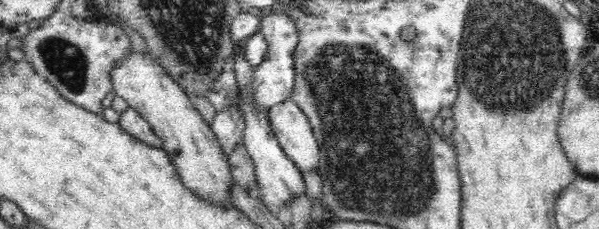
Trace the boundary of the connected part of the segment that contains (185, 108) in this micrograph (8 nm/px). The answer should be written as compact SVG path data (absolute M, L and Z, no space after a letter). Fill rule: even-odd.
M130 48L123 58L112 64L109 77L110 82L112 82L113 94L124 99L128 102L129 108L140 113L140 116L152 126L155 134L162 139L162 148L168 153L172 162L176 164L178 174L184 180L184 184L190 190L196 190L198 196L204 196L204 198L208 198L212 202L231 204L227 201L227 195L230 184L234 181L230 173L229 162L224 160L222 150L218 146L218 139L215 138L212 128L207 125L198 111L194 109L194 105L188 100L186 93L167 74L165 67L162 67L151 54L132 51Z

